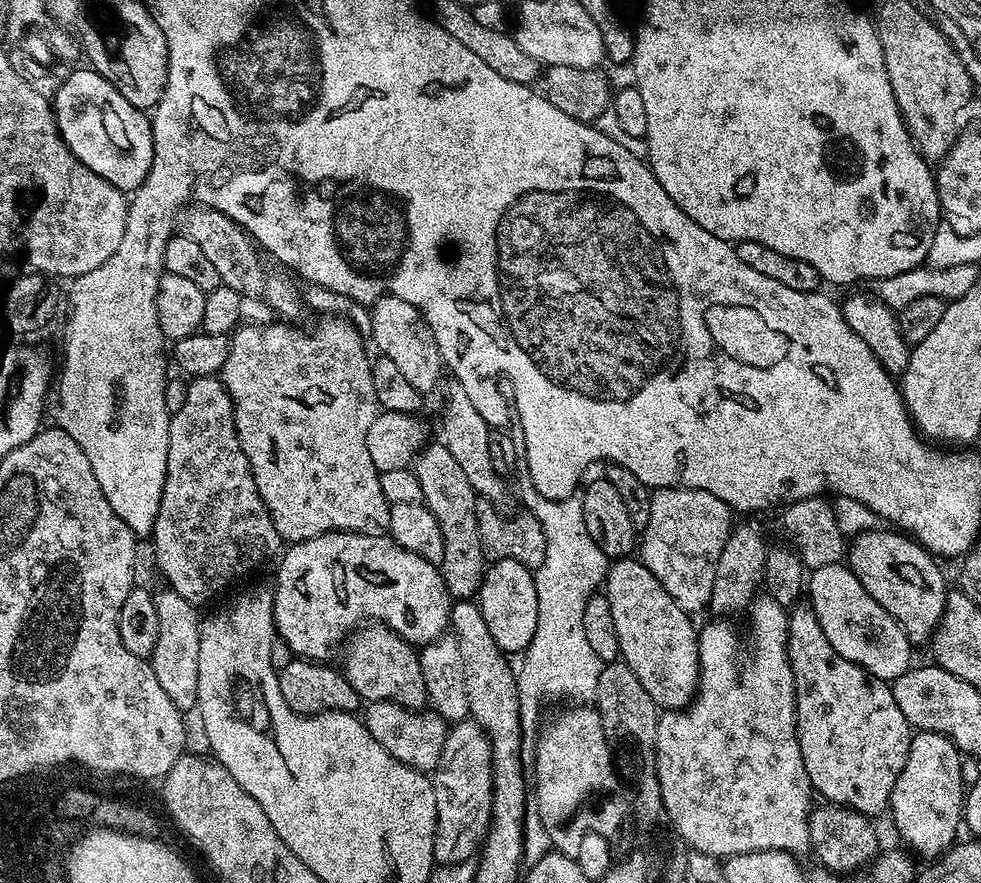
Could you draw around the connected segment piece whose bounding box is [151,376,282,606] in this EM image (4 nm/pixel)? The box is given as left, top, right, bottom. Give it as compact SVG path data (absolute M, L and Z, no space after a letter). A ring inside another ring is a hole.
M197 376L189 384L192 385L184 405L171 413L166 482L160 518L153 528L151 540L156 547L156 560L165 578L172 583L169 584L171 591L182 594L182 598L194 605L203 606L235 580L250 575L263 562L264 555L275 557L281 551L282 541L278 530L274 530L274 522L267 518L259 520L252 509L258 504L256 483L250 462L238 442L230 394L216 376Z

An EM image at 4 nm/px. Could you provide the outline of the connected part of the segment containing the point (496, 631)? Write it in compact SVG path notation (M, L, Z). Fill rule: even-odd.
M500 558L496 565L489 567L480 584L478 603L482 618L486 618L486 626L490 626L490 634L494 634L494 642L505 654L523 653L528 643L534 638L534 630L538 626L538 594L536 593L536 577L533 569L524 565L520 558Z

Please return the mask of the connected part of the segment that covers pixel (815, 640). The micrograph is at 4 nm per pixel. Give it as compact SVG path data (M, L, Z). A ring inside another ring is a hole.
M796 606L791 609L788 618L788 661L792 667L792 684L796 687L794 705L794 721L796 740L802 750L804 765L808 771L808 779L812 787L825 796L827 803L851 810L865 818L873 818L880 811L889 807L894 790L894 782L898 782L898 774L902 774L902 766L906 766L906 758L910 750L910 742L914 728L902 714L901 705L892 697L892 689L885 681L868 675L864 669L854 662L842 658L834 646L822 634L822 626L813 614L811 607Z

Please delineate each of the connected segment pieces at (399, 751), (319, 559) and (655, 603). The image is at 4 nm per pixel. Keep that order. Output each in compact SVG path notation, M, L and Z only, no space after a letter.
M387 702L369 703L363 709L362 719L364 725L370 730L372 743L387 752L395 763L404 763L422 773L432 774L435 771L439 756L443 752L444 739L450 731L449 725L436 712L413 710L404 708L401 704Z
M327 532L301 544L288 544L279 560L280 569L276 572L270 615L276 623L277 634L284 639L293 657L313 662L331 661L328 659L332 651L335 648L337 651L346 634L351 633L361 622L387 624L391 632L396 632L413 646L425 646L439 639L449 627L450 597L439 567L406 550L391 535Z
M639 558L611 561L606 577L606 595L624 663L634 670L634 674L638 674L638 682L646 686L646 692L657 708L687 708L696 694L696 682L700 678L700 638L697 625L692 625L693 617L680 609L662 582L650 574Z

